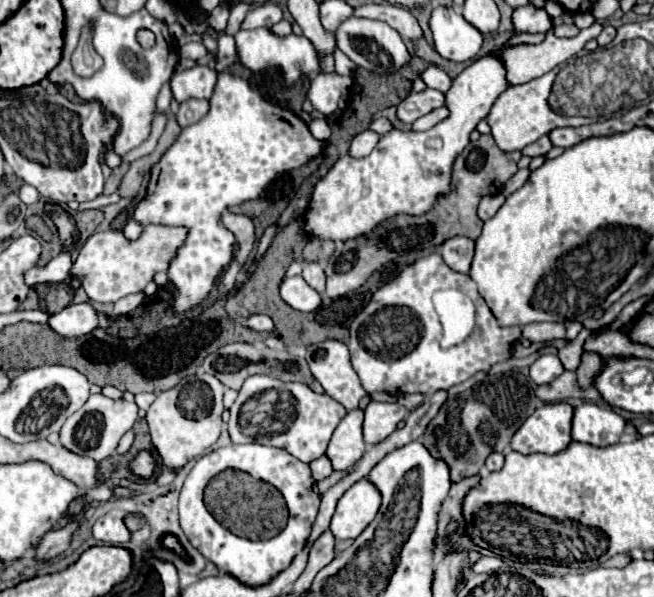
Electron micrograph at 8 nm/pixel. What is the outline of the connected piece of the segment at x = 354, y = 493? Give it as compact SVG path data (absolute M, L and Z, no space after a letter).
M363 478L355 482L337 502L337 510L329 530L337 540L357 538L371 524L379 506L381 492L377 492L377 488L373 488L373 484Z

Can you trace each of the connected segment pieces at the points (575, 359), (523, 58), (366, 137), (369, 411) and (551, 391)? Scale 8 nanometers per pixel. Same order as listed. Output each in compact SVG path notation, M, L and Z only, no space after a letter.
M583 330L573 342L569 342L567 346L563 346L559 350L559 358L565 366L565 370L575 370L579 366L579 358L583 352L583 344L587 338L591 338L591 334L597 334L597 330Z
M564 11L560 16L553 18L552 28L547 32L547 38L545 38L541 44L517 44L517 46L513 46L513 44L501 44L501 46L495 46L489 54L491 54L491 56L497 56L497 58L505 64L505 72L507 72L507 74L505 74L505 80L507 80L507 84L509 84L509 86L517 86L517 84L525 84L525 82L531 82L531 80L543 76L545 72L553 70L555 66L559 66L559 64L563 64L565 60L569 60L571 56L575 56L575 54L585 46L585 42L589 42L591 38L597 38L599 32L601 32L601 28L603 28L599 22L595 22L595 24L591 24L589 28L581 30L579 36L575 36L575 38L557 38L557 36L555 36L555 26L562 23L573 22L574 15L569 11Z
M361 132L351 140L351 148L349 148L349 156L353 158L365 158L379 142L379 134L375 132Z
M369 402L365 408L365 422L363 422L363 434L367 444L379 444L383 442L391 432L397 430L399 422L405 420L409 414L407 408L401 408L399 404L385 404L385 402Z
M563 372L551 384L539 386L535 390L535 394L543 402L561 402L565 398L583 398L583 400L589 400L589 402L595 402L595 404L601 402L601 396L595 388L581 388L579 386L575 372Z

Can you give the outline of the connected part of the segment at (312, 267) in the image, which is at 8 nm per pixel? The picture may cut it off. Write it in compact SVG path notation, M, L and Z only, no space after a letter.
M305 262L303 264L303 278L309 286L313 286L317 292L323 294L325 290L325 272L319 262Z

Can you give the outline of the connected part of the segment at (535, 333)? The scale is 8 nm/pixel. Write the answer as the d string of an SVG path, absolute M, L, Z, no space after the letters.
M539 322L539 324L523 326L523 338L531 342L547 342L563 336L565 336L563 324L555 324L555 322Z

